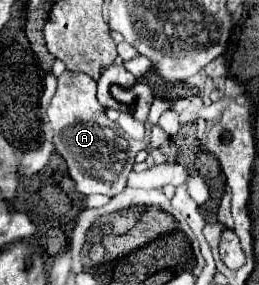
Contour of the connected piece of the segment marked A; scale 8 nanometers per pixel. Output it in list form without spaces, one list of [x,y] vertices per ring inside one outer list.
[[[65,71],[59,77],[57,93],[53,95],[51,105],[47,109],[47,119],[53,129],[55,149],[67,163],[67,173],[75,183],[75,191],[83,197],[91,193],[113,197],[125,189],[127,175],[133,169],[135,155],[143,149],[143,141],[133,141],[119,129],[117,123],[109,121],[95,93],[95,79],[85,73]]]

